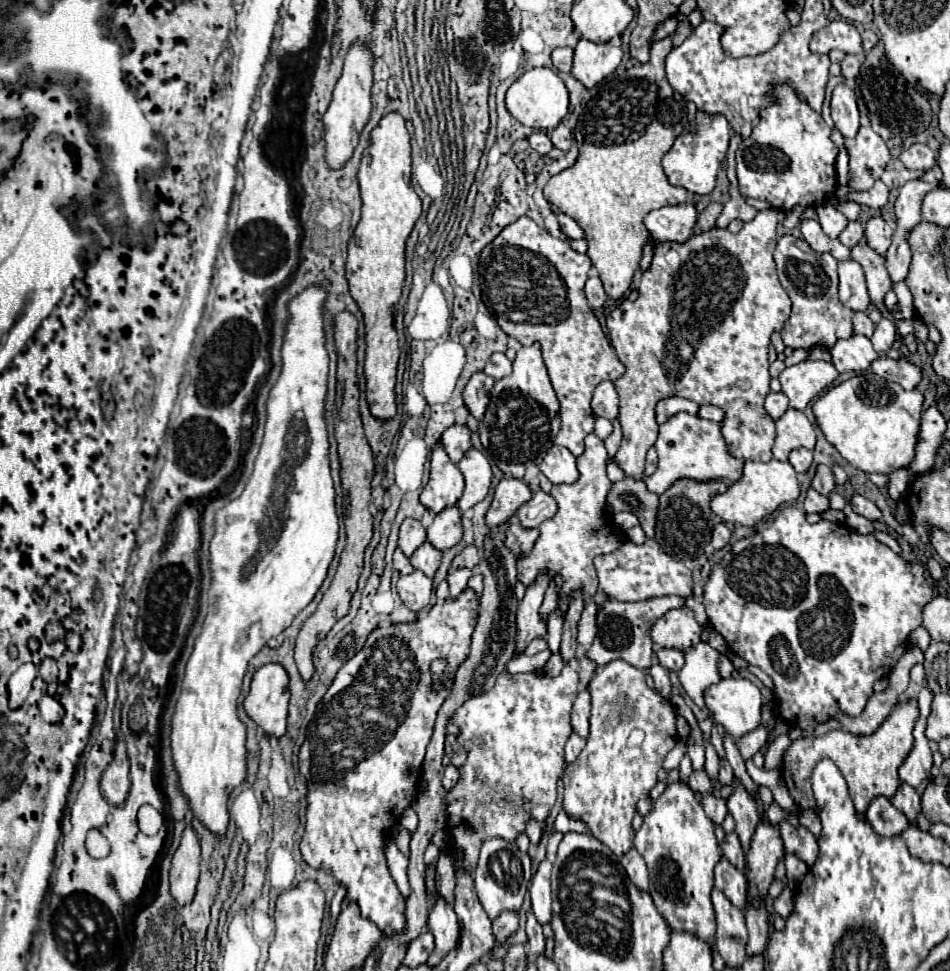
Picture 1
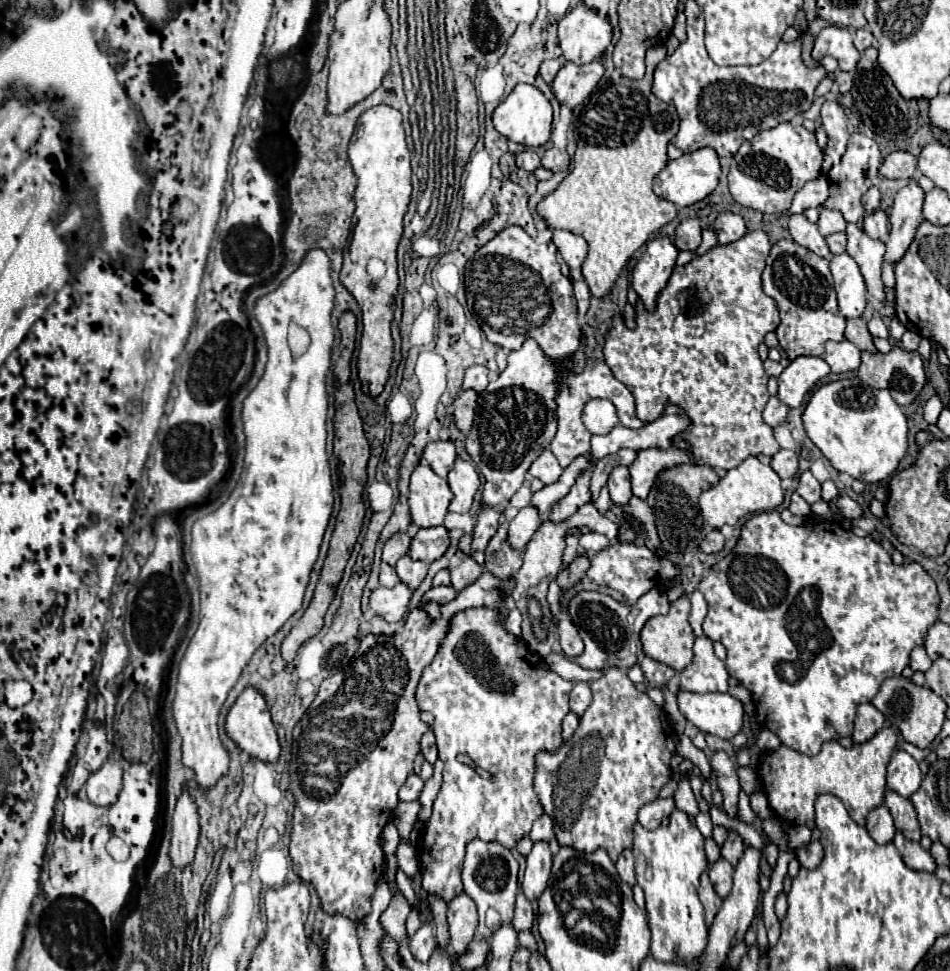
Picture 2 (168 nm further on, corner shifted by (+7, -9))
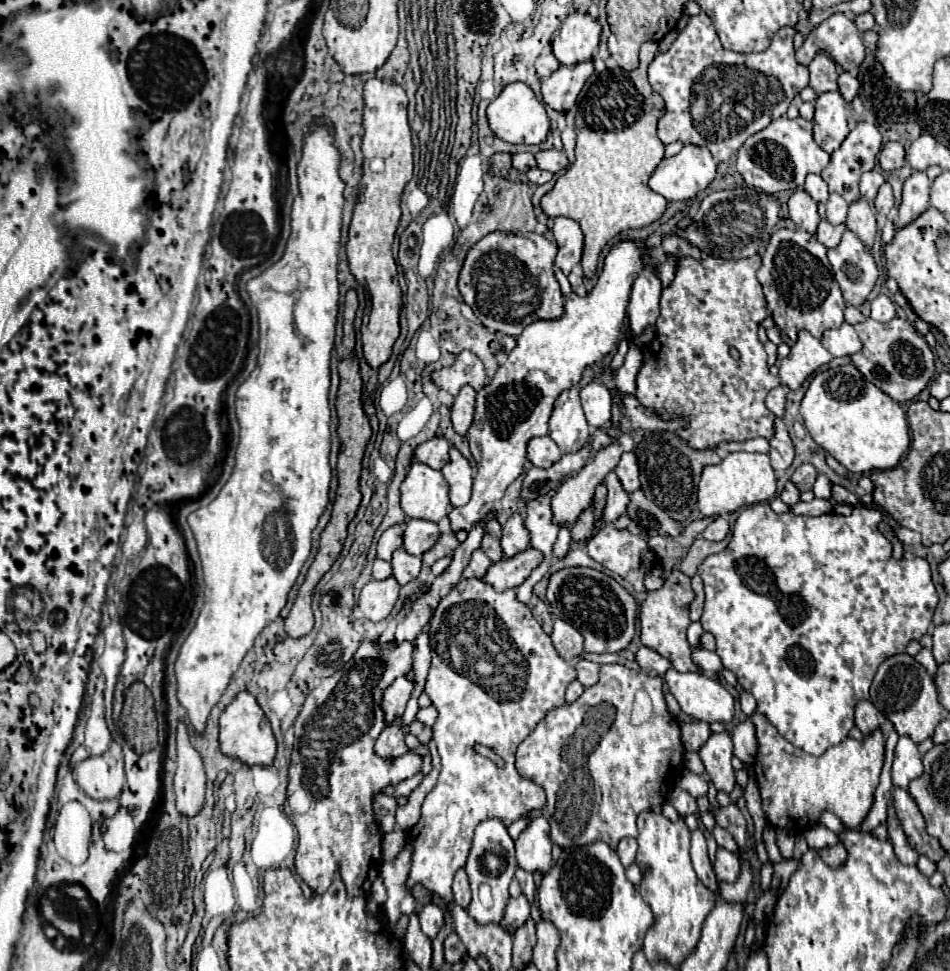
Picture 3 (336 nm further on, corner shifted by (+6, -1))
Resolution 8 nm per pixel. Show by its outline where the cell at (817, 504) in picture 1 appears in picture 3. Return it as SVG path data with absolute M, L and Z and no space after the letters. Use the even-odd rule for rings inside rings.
M792 481L786 483L786 487L784 487L780 499L782 499L786 505L796 505L796 503L800 501L800 491L796 489L796 485L794 485Z

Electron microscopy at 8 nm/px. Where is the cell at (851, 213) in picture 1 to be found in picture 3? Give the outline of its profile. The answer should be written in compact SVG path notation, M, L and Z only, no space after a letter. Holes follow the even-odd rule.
M860 199L850 205L846 227L864 243L864 247L868 247L868 251L872 249L876 237L876 217L868 201Z

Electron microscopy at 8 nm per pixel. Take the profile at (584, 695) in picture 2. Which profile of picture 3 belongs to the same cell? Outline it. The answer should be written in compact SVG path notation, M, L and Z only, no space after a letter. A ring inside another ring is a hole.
M580 659L580 661L576 663L576 673L578 673L576 679L578 679L584 687L592 687L592 685L598 683L598 669L600 669L598 663Z

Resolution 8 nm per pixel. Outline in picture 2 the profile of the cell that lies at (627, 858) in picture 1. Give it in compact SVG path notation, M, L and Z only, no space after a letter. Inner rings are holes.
M625 849L617 859L617 873L627 885L635 885L635 867L633 867L633 855L631 849Z

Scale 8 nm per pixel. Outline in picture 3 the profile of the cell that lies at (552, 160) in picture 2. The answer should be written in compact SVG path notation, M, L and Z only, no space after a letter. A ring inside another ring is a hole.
M548 149L548 151L538 151L536 153L536 161L538 161L538 167L540 169L546 169L546 171L562 171L568 167L568 159L566 159L566 153L564 151L556 151L556 149Z

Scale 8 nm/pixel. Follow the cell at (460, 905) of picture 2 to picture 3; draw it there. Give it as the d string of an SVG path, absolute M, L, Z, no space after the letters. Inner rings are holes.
M460 869L454 875L452 891L454 891L454 901L460 903L460 907L468 909L468 903L470 903L470 883L468 883L468 877L466 877L466 871L464 869Z

